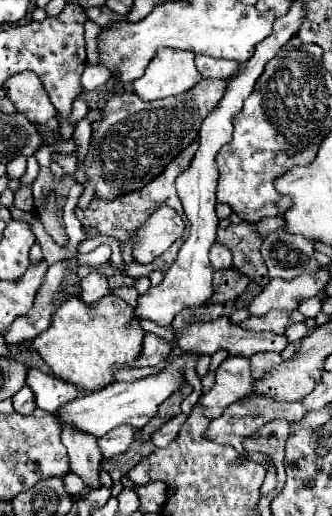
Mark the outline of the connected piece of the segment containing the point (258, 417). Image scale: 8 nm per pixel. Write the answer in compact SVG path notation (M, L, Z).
M251 397L247 401L239 401L239 403L233 403L229 409L225 409L225 413L217 419L213 419L209 423L209 427L205 429L205 439L209 441L215 441L215 443L221 443L221 445L231 445L235 447L239 453L243 451L243 439L247 435L251 435L255 429L263 427L267 421L273 421L273 419L287 419L289 423L295 423L299 419L303 419L305 415L305 407L301 401L293 401L293 403L275 403L273 399L269 397Z

